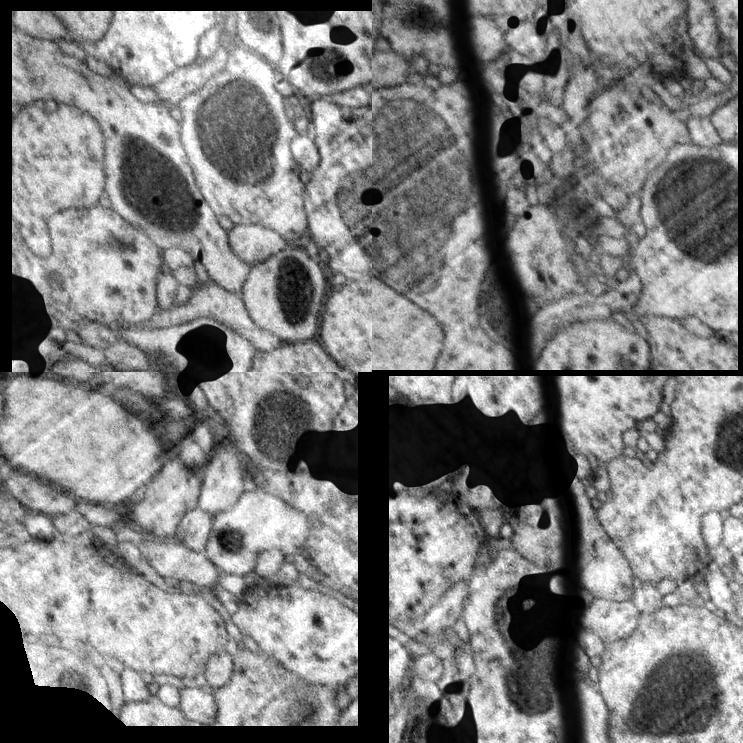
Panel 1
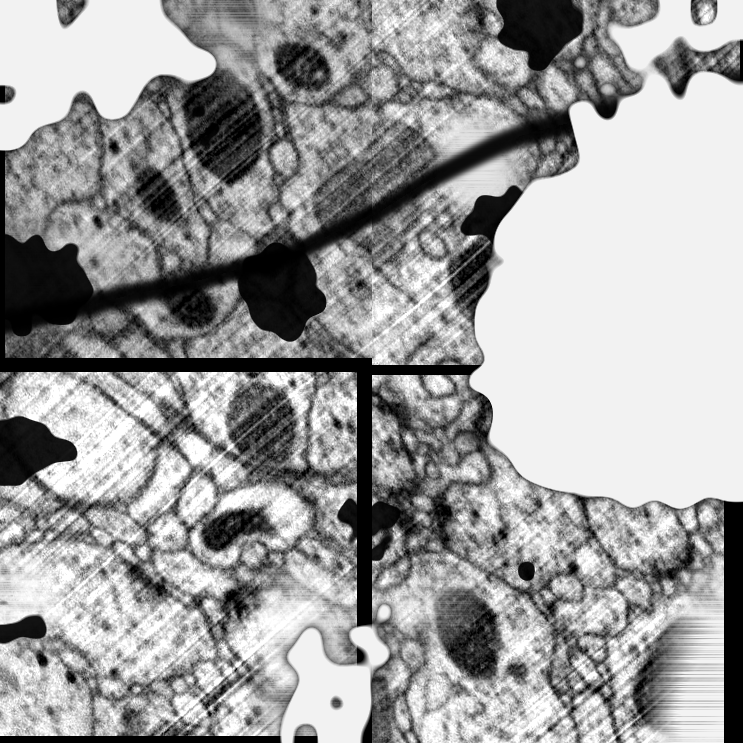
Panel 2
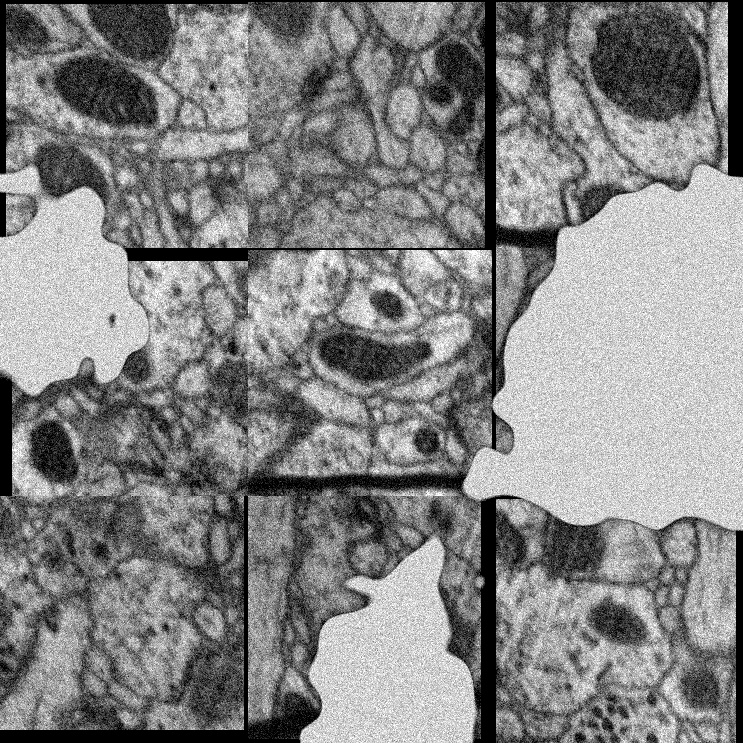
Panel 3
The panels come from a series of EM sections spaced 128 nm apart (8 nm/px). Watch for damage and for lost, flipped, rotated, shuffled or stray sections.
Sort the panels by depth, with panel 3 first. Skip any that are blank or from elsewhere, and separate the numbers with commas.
3, 2, 1

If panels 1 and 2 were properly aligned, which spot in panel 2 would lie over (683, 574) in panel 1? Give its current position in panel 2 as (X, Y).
(667, 567)

